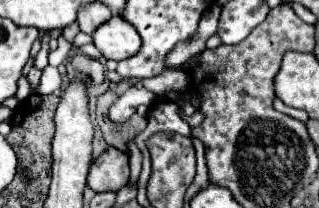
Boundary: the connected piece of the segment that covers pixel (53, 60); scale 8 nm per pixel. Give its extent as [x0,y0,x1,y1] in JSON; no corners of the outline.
[48,35,71,67]

